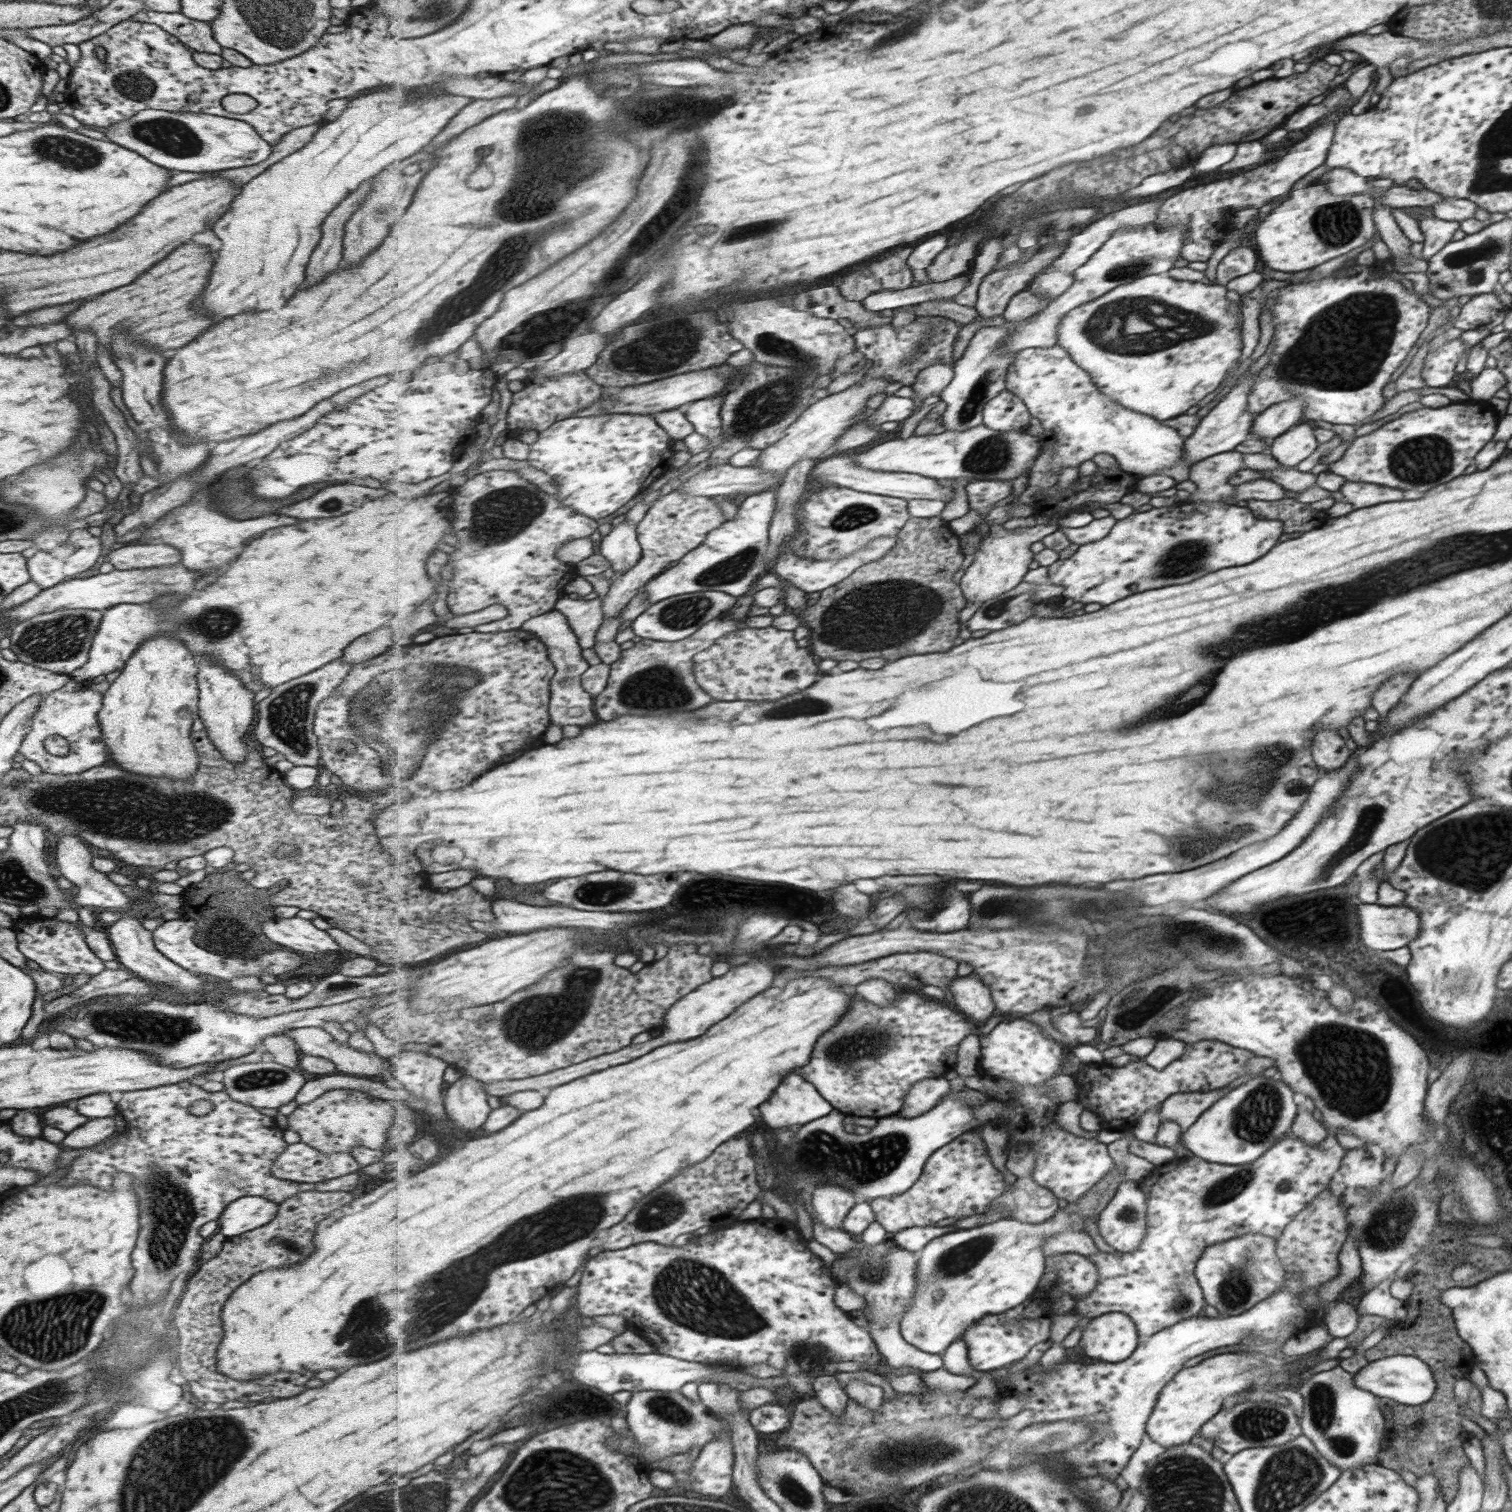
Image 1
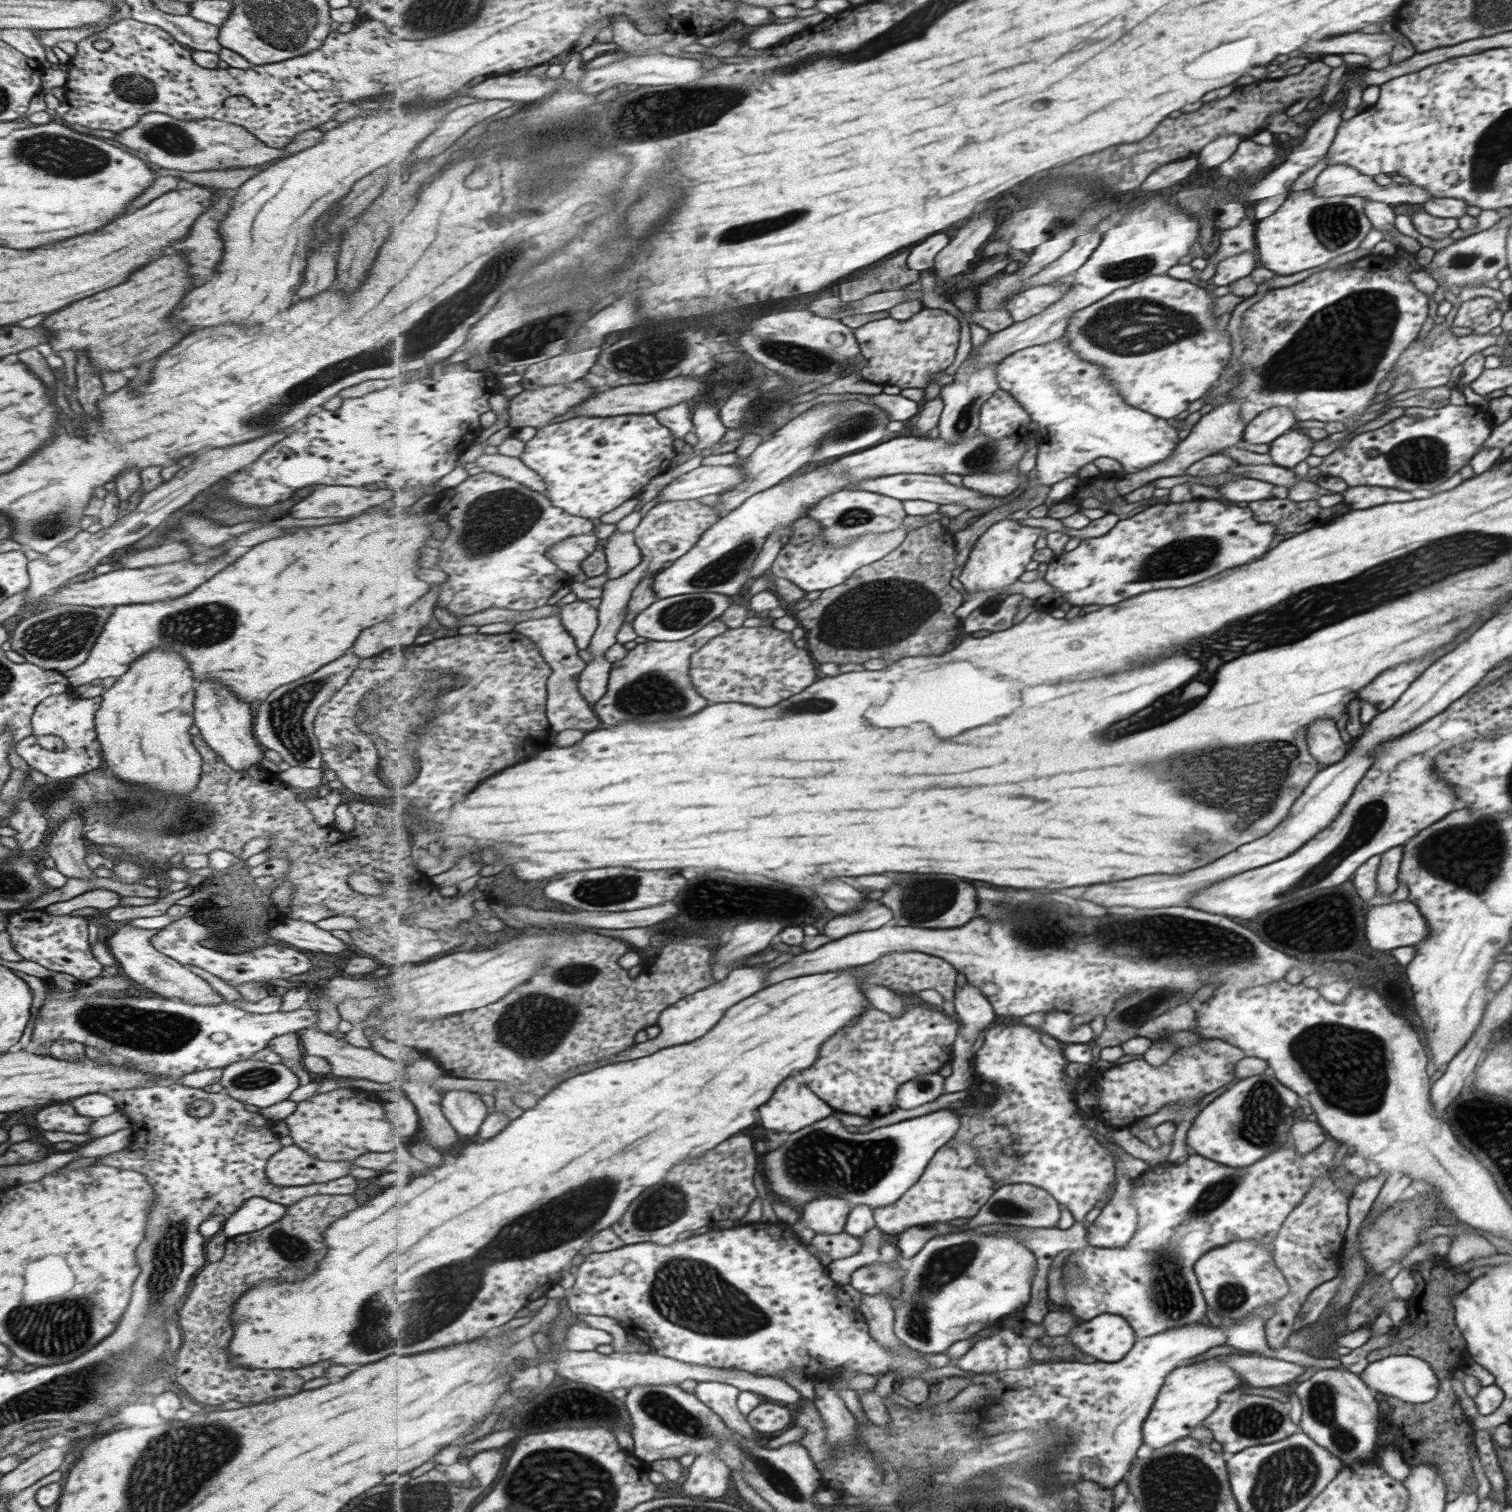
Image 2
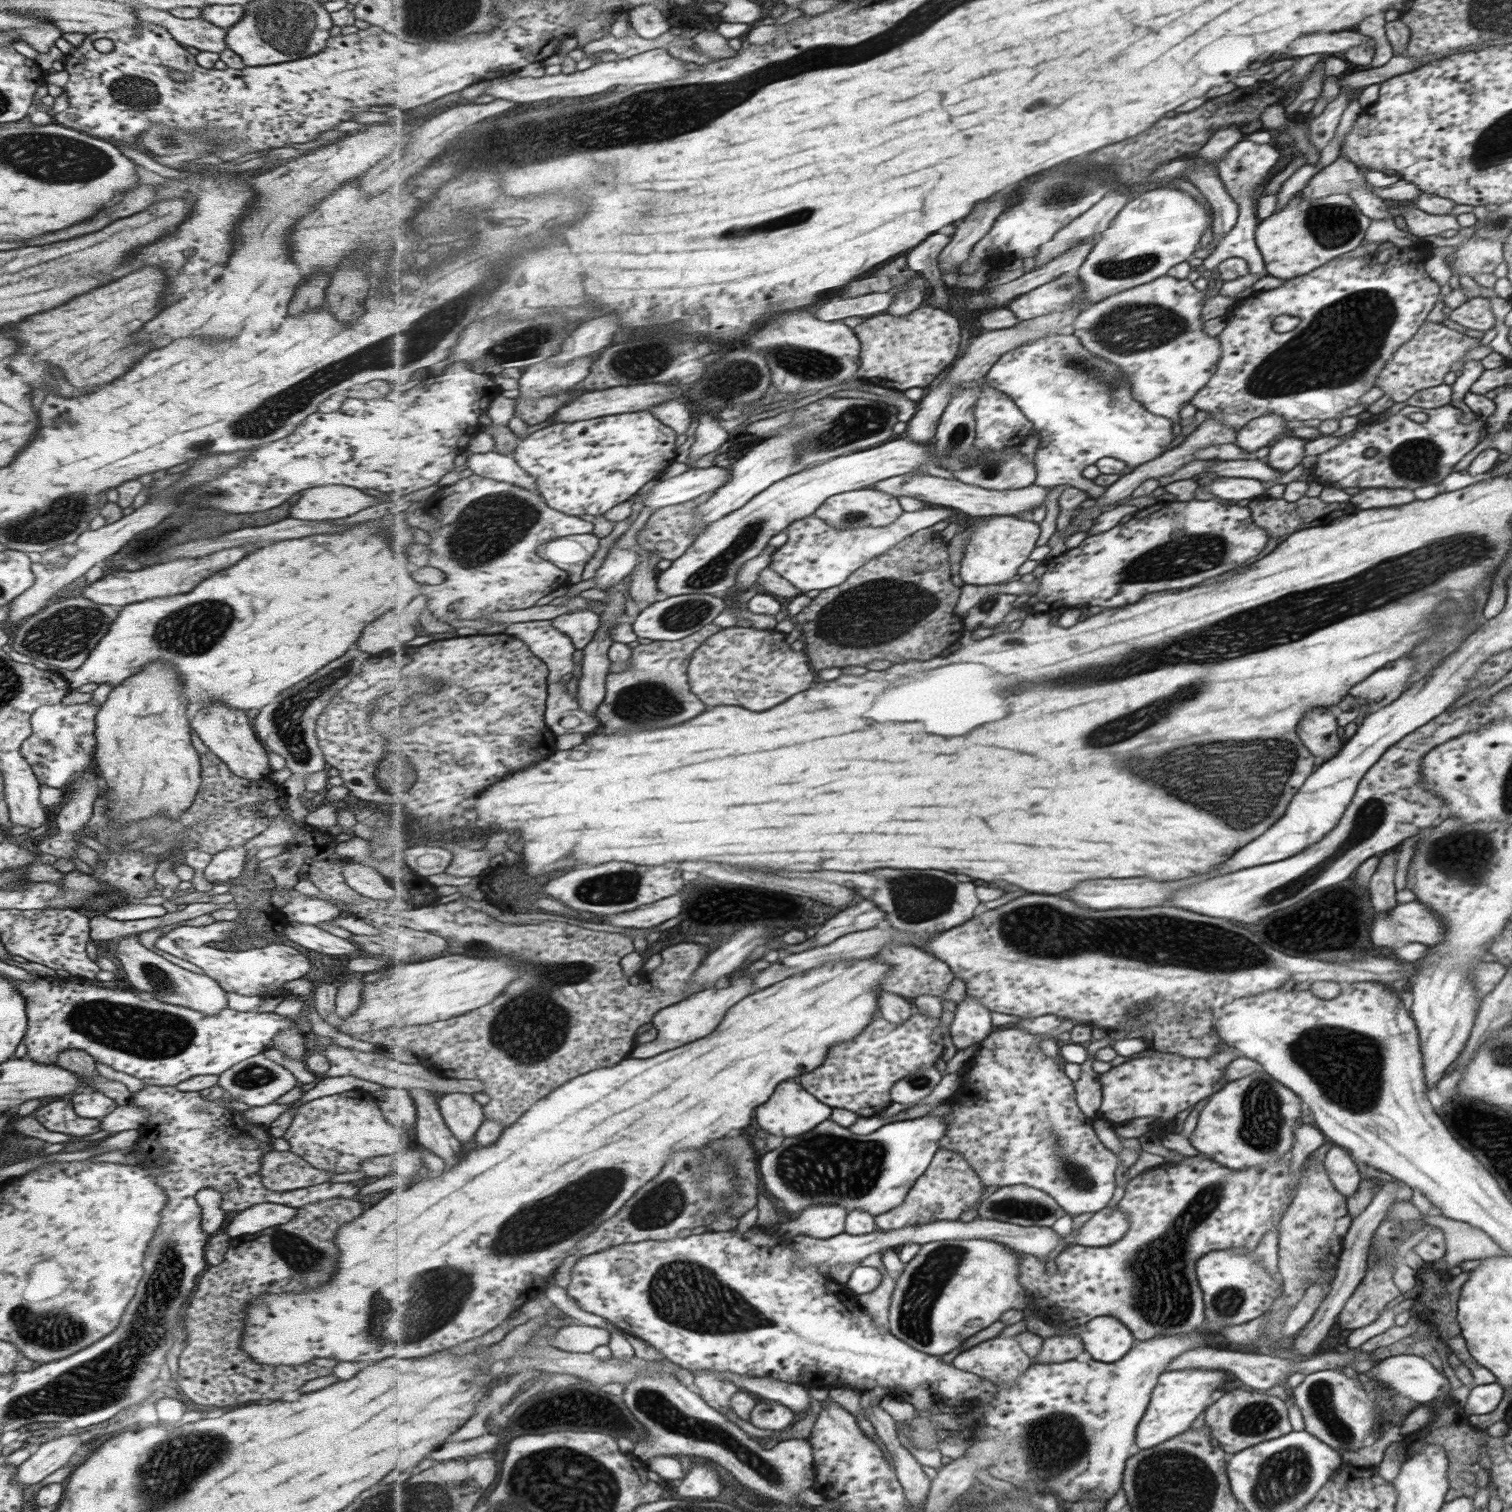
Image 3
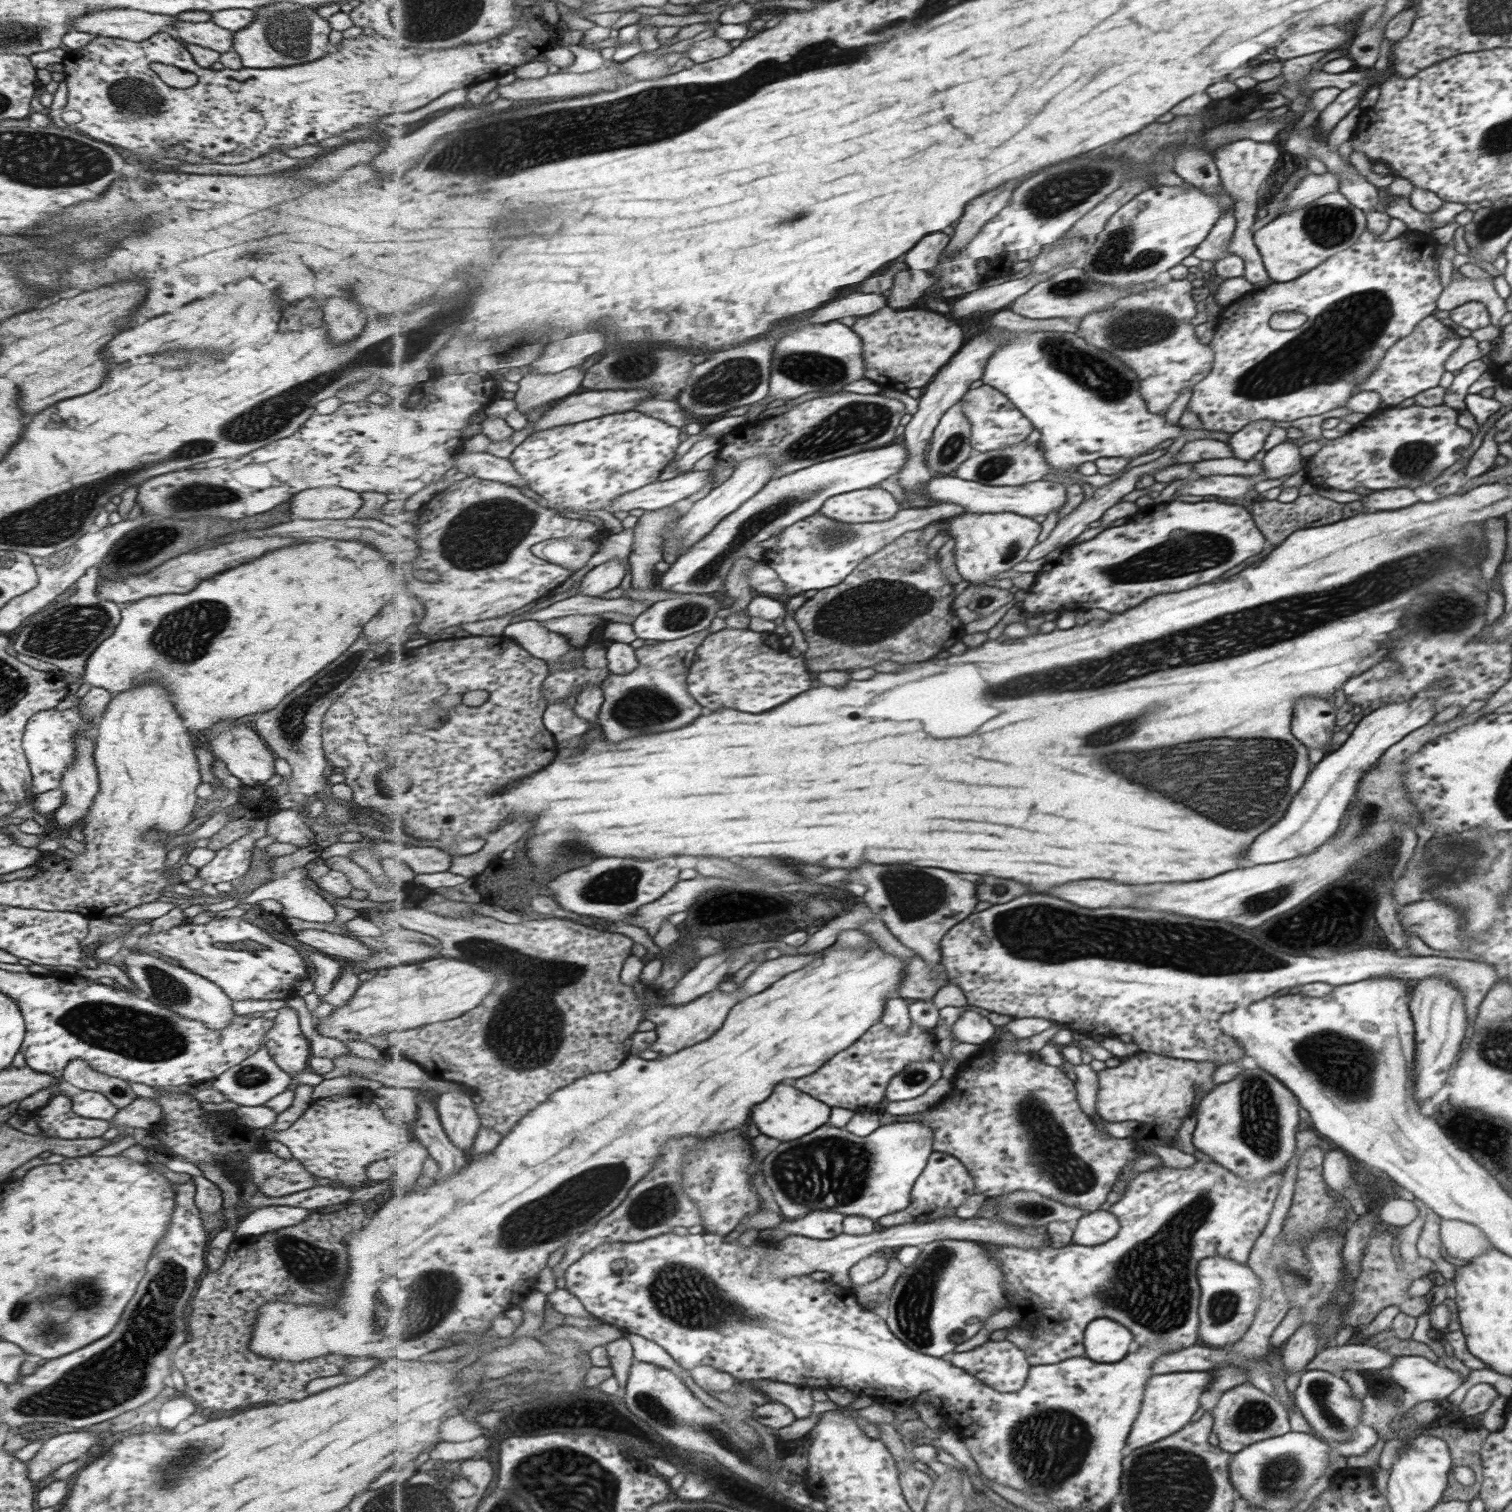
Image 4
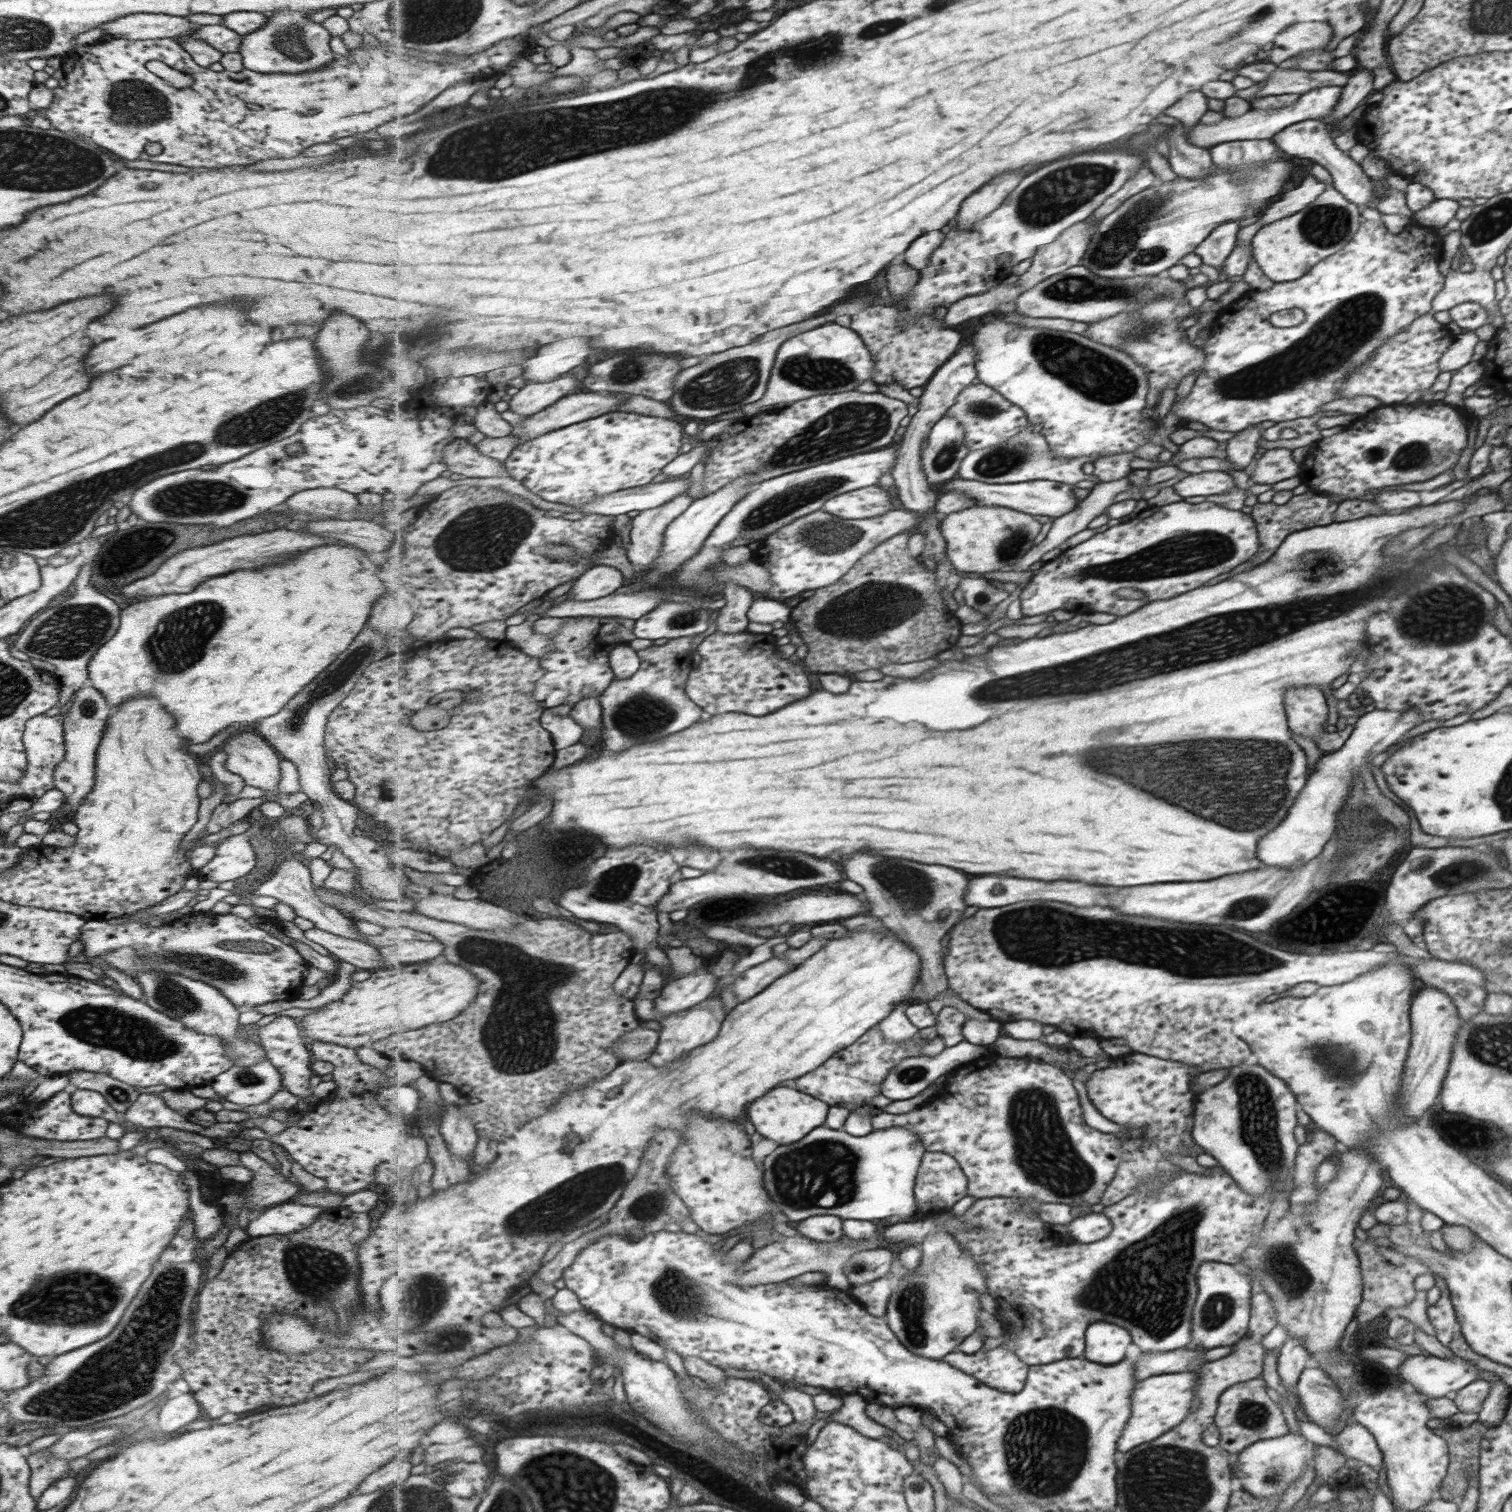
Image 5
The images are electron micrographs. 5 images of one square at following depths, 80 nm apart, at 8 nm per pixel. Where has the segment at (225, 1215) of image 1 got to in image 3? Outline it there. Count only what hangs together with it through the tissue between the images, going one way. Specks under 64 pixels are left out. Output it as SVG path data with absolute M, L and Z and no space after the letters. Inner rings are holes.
M275 1203L252 1204L240 1210L224 1231L231 1239L241 1235L252 1235L265 1228L289 1222L296 1215L296 1208Z

